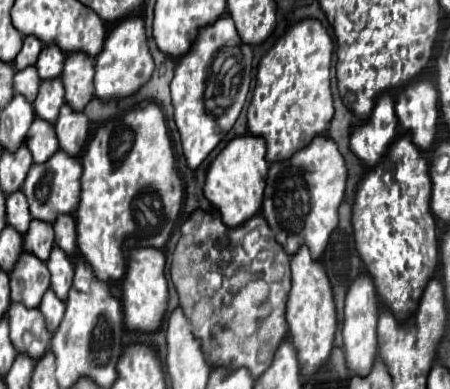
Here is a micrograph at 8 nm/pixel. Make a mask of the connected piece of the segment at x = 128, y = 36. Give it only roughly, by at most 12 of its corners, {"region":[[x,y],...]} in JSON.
{"region":[[144,21],[114,25],[96,57],[96,97],[124,99],[154,71]]}

